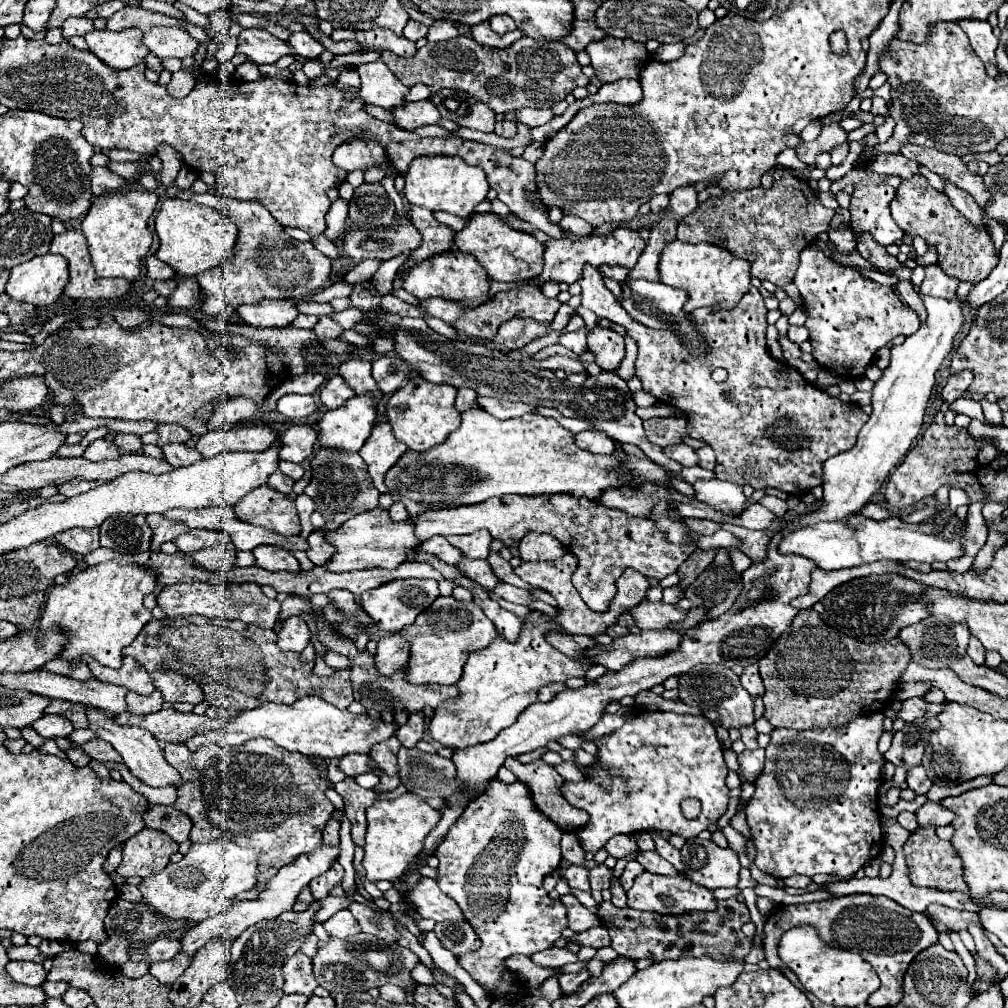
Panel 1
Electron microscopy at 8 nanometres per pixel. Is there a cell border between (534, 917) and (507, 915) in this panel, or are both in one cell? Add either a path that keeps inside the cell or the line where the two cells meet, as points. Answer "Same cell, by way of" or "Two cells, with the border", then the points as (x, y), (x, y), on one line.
Same cell, by way of (520, 918)

